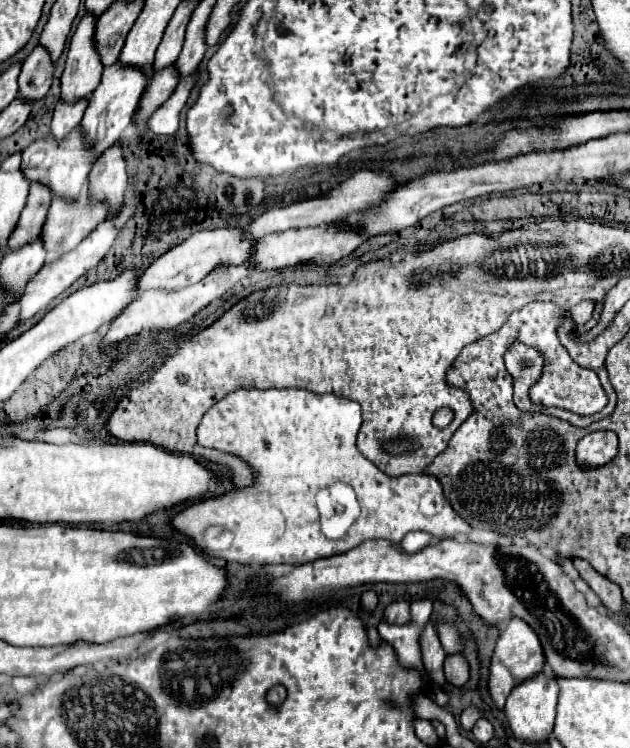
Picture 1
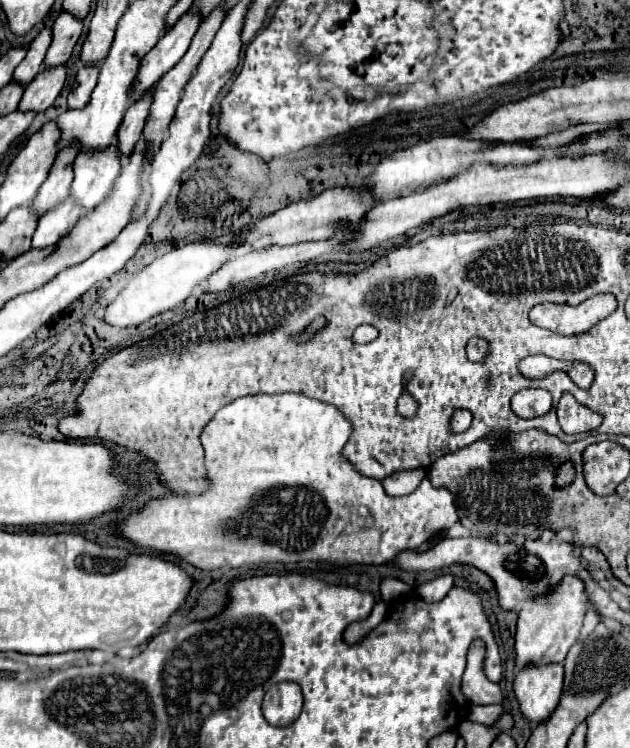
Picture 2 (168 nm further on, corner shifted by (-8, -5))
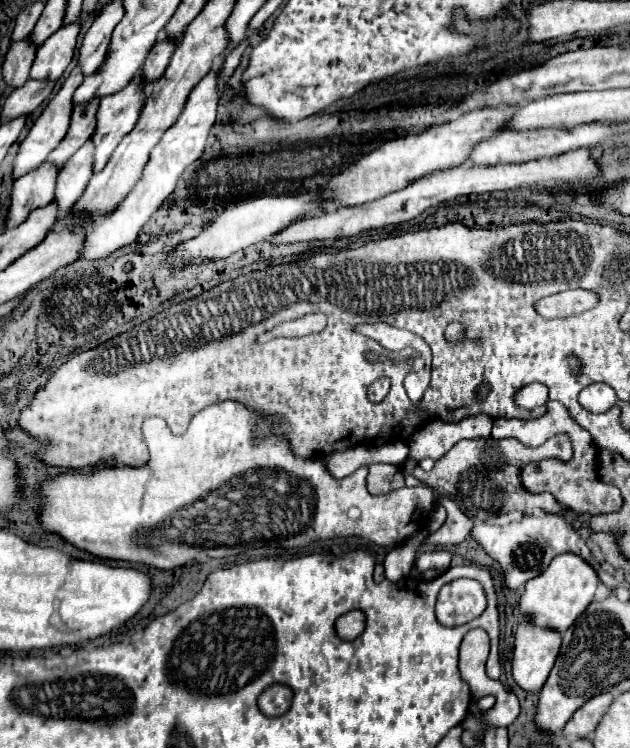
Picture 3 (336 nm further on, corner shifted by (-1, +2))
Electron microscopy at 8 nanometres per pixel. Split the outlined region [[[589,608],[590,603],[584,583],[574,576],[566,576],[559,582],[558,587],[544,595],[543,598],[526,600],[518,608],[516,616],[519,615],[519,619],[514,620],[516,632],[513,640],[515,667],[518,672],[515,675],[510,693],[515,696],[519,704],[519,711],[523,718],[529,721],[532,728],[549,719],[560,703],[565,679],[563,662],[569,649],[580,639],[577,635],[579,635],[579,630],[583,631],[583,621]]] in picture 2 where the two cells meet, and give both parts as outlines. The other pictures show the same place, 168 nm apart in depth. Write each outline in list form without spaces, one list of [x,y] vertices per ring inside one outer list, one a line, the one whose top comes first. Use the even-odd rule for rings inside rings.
[[[566,576],[559,582],[558,587],[555,587],[550,593],[535,599],[529,599],[523,602],[516,613],[519,615],[519,619],[514,620],[515,634],[513,640],[515,667],[517,670],[524,669],[525,666],[542,666],[544,664],[562,663],[566,658],[569,649],[579,641],[579,630],[583,631],[583,621],[585,614],[590,608],[588,602],[588,594],[586,594],[586,588],[584,583],[578,577]]]
[[[563,662],[525,666],[518,670],[510,693],[515,696],[519,711],[532,728],[549,719],[558,707],[563,694],[564,679]]]

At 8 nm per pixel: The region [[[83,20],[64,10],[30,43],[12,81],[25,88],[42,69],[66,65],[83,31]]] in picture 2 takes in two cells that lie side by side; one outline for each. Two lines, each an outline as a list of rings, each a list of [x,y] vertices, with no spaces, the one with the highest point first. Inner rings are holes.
[[[64,10],[50,23],[52,28],[51,44],[43,61],[43,69],[66,65],[83,31],[83,20]]]
[[[48,26],[40,31],[39,35],[30,43],[23,61],[19,63],[13,73],[12,81],[22,84],[22,87],[25,88],[32,79],[35,79],[43,69],[43,61],[51,40],[52,28]]]

